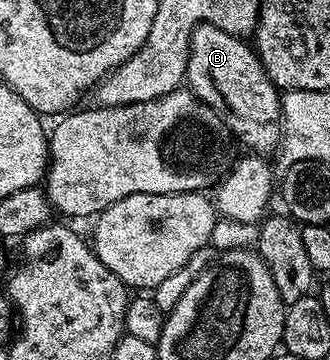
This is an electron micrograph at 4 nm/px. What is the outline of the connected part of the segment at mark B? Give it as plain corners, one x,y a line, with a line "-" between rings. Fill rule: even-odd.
200,23
189,34
189,56
184,82
188,90
195,93
195,97
216,109
234,136
241,135
250,152
265,157
268,151
278,150
281,142
283,95
267,77
256,50
244,38
227,33
210,23

